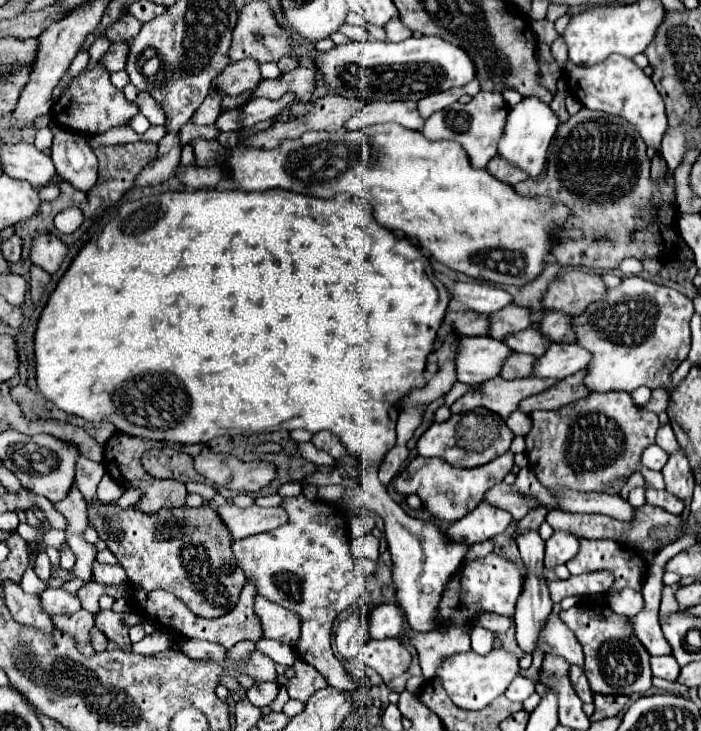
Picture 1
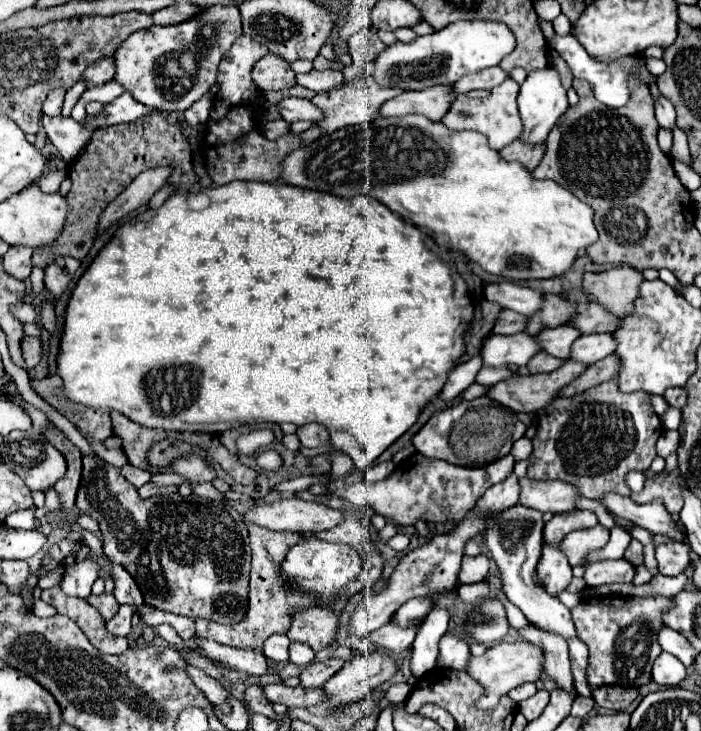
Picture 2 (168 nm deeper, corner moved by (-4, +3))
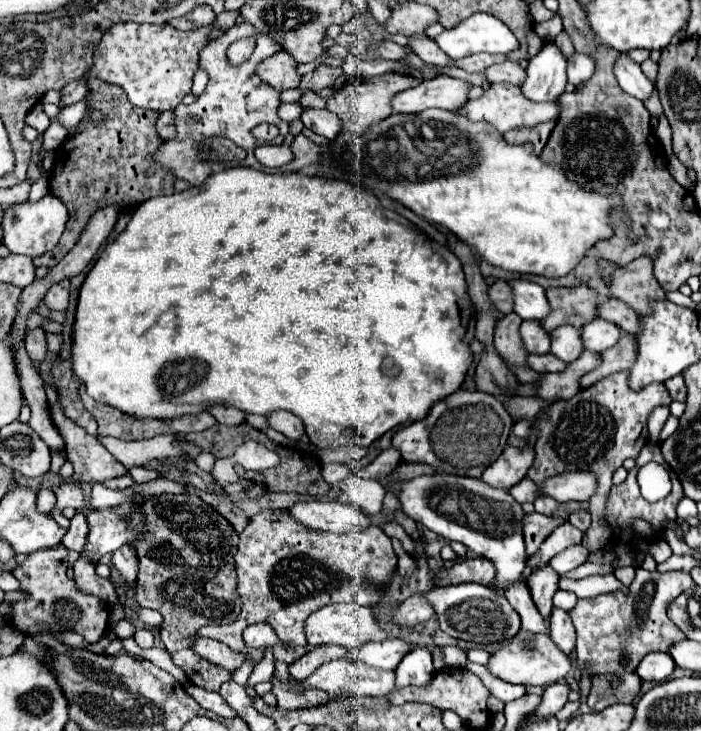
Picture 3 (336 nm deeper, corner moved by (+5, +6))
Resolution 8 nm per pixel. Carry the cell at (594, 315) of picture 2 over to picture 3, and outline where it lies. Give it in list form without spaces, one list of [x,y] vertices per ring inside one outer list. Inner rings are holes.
[[[614,297],[600,303],[598,315],[600,315],[602,319],[614,321],[624,333],[640,333],[640,331],[642,331],[640,315],[634,313],[626,303],[622,303],[622,301],[614,299]]]

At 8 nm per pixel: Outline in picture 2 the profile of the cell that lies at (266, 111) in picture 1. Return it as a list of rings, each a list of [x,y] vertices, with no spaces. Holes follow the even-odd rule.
[[[293,96],[283,98],[277,104],[277,110],[283,116],[283,120],[287,120],[287,122],[297,122],[297,120],[317,122],[317,120],[321,120],[321,110],[315,108],[311,104],[311,100],[305,100],[305,98],[293,98]]]

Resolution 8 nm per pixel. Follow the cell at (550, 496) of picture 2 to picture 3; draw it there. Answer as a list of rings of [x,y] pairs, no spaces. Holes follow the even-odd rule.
[[[562,473],[558,477],[550,477],[542,487],[542,495],[550,495],[556,501],[588,501],[594,495],[594,473]]]

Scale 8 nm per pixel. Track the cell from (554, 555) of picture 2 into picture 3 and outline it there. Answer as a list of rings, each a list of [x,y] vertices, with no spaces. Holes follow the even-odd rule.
[[[544,565],[536,569],[526,579],[526,583],[534,597],[534,605],[538,605],[538,611],[542,613],[542,617],[548,619],[552,613],[552,597],[558,591],[558,573],[550,565]]]

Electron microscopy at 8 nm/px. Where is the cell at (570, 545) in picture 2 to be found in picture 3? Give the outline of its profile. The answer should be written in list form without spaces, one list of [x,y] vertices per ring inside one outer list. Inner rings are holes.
[[[562,523],[560,527],[556,527],[546,539],[544,539],[544,543],[540,545],[540,549],[538,549],[538,553],[534,555],[534,557],[530,557],[528,559],[528,567],[542,567],[542,565],[546,565],[556,553],[560,553],[560,551],[564,551],[566,547],[570,547],[570,545],[576,545],[576,543],[580,543],[582,541],[582,531],[578,531],[574,525],[570,525],[570,523]]]

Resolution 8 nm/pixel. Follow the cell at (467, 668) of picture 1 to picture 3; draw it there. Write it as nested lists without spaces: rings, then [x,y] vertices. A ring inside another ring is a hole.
[[[520,631],[514,639],[504,643],[502,649],[498,649],[490,657],[490,663],[488,663],[488,671],[504,681],[512,681],[512,683],[520,683],[520,685],[540,685],[540,687],[548,687],[548,685],[564,679],[568,675],[570,667],[572,667],[570,655],[562,653],[554,645],[550,635],[542,637],[542,633],[526,633],[526,631]]]

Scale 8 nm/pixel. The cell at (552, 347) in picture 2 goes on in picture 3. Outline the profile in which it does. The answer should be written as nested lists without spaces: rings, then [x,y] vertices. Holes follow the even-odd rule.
[[[566,325],[566,327],[560,327],[556,331],[550,333],[552,335],[552,353],[570,363],[570,361],[576,361],[576,357],[584,351],[584,345],[582,345],[582,337],[580,337],[580,331]]]

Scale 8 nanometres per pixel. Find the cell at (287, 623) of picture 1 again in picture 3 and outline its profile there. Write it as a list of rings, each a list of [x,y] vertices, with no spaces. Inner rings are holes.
[[[336,603],[336,605],[326,605],[312,613],[306,619],[306,637],[308,645],[324,645],[324,643],[338,643],[346,649],[358,649],[364,643],[370,641],[384,641],[390,635],[382,631],[374,619],[372,607],[362,607],[358,603]]]

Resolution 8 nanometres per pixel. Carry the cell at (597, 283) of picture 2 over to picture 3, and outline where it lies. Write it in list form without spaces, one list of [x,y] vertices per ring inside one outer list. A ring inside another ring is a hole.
[[[638,257],[636,261],[620,267],[612,275],[610,291],[612,297],[624,301],[630,305],[636,313],[650,315],[650,301],[662,301],[666,299],[664,289],[658,285],[658,281],[652,275],[652,261],[650,257]]]

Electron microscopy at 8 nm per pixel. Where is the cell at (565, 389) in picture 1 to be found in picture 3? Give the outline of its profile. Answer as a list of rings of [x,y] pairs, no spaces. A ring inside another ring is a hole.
[[[622,335],[612,349],[602,353],[602,363],[582,377],[582,387],[590,387],[612,373],[630,369],[630,365],[634,365],[634,357],[636,357],[636,335]]]

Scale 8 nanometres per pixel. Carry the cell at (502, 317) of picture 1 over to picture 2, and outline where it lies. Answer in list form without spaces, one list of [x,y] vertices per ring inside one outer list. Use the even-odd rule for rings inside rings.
[[[549,294],[543,298],[543,306],[539,308],[539,312],[535,312],[535,316],[527,318],[525,332],[533,336],[535,332],[539,332],[543,328],[567,324],[573,316],[575,316],[575,308],[565,298]]]

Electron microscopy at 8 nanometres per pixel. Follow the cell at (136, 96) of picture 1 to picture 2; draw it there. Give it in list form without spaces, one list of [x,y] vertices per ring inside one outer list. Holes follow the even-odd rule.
[[[123,92],[119,98],[115,98],[111,104],[105,106],[105,116],[97,116],[97,118],[87,116],[85,122],[93,124],[95,128],[103,128],[121,122],[133,122],[139,116],[147,116],[147,112],[155,112],[155,110],[137,102],[131,92]]]

